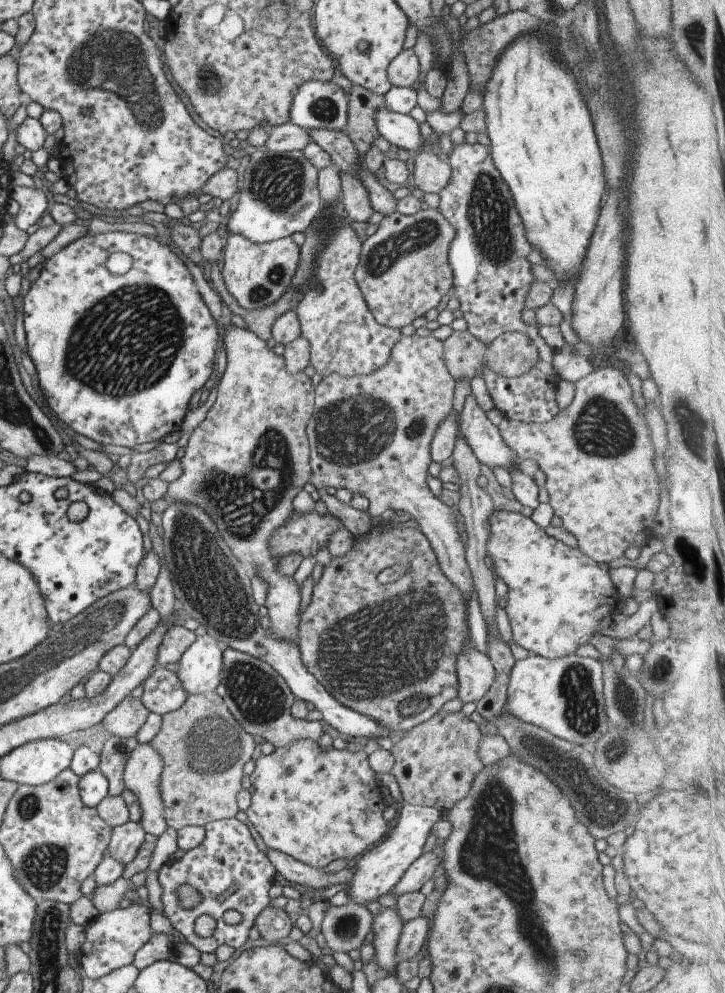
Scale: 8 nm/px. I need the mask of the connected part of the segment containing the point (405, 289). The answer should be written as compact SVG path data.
M430 207L413 215L394 211L383 217L377 231L360 244L354 271L356 286L379 325L401 329L418 324L428 310L436 308L441 297L452 287L448 249L454 237L454 229L437 209Z

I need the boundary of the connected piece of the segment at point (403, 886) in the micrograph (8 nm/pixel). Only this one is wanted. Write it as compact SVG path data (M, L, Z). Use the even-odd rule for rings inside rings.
M427 852L422 854L420 858L417 858L405 873L401 876L401 879L397 882L397 885L391 888L391 892L398 897L404 892L419 891L421 886L432 878L432 875L437 868L438 864L441 864L442 860L439 860L439 856L433 854L433 852Z

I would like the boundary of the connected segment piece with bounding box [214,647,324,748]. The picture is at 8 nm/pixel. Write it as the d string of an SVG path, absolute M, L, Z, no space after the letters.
M223 647L220 682L214 693L224 701L227 711L245 733L260 736L275 748L287 747L299 740L317 743L324 734L319 721L291 717L290 709L295 698L285 680L267 664L246 653Z

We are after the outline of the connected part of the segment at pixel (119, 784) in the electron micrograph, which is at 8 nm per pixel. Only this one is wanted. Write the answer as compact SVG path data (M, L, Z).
M109 734L107 740L105 740L101 753L98 755L98 770L107 780L109 794L120 795L122 790L125 789L122 780L124 763L137 744L134 737L125 739Z

